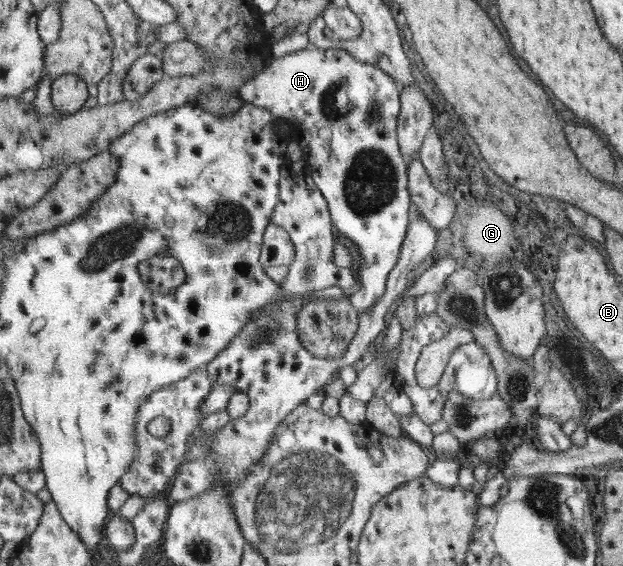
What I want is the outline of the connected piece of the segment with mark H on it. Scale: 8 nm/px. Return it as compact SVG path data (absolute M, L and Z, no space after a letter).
M308 46L273 59L239 91L244 101L265 107L286 122L292 128L293 138L304 148L305 161L310 164L313 179L328 200L337 234L349 239L359 251L359 265L354 271L361 288L351 295L351 300L357 310L365 312L385 293L387 275L399 261L401 247L408 235L407 225L412 218L409 164L397 139L402 110L401 87L381 67L363 63L345 49Z

